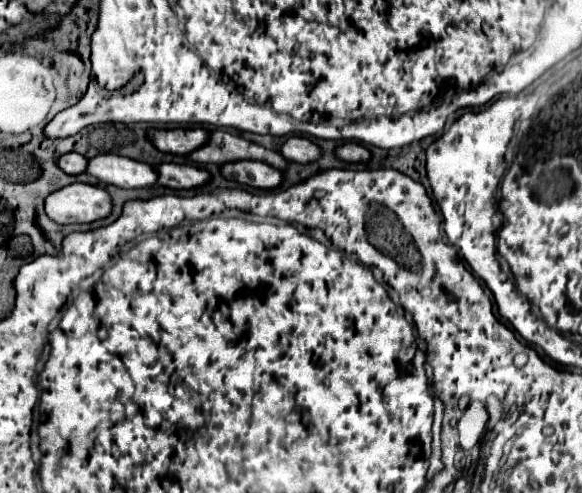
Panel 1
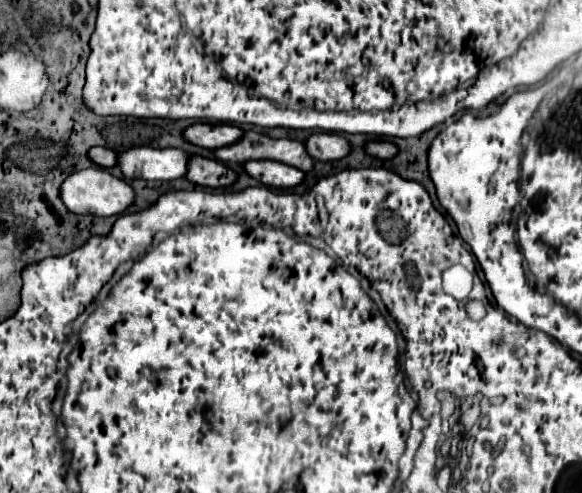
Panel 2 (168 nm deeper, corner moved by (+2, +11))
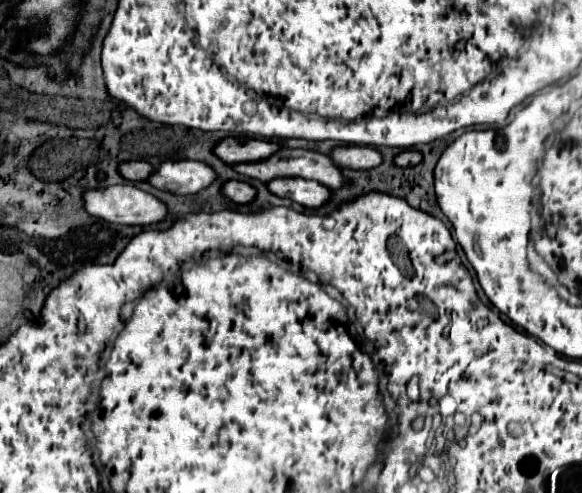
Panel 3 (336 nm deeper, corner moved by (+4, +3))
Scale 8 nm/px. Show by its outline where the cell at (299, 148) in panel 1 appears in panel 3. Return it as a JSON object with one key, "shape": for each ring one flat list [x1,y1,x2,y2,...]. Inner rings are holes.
{"shape":[[336,146,330,152,330,160,334,160,340,168,352,168,352,170,368,170,382,162,382,156,374,148,366,146]]}

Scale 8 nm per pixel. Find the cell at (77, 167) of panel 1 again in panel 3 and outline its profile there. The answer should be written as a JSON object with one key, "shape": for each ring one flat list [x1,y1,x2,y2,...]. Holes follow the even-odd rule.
{"shape":[[122,162,118,164,118,172,126,180,136,182,136,180,146,180,148,174,152,172,152,166,148,162]]}

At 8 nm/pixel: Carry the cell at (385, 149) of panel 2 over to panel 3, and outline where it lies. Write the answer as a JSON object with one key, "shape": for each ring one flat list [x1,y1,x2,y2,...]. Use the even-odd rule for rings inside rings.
{"shape":[[404,150,404,152,396,154,394,164,396,164,396,166,414,166,414,164,418,164,420,160,422,160,422,154,420,154,420,152,416,152,416,150]]}

